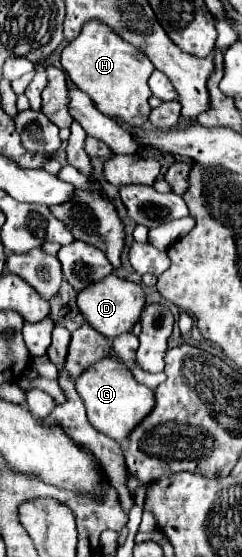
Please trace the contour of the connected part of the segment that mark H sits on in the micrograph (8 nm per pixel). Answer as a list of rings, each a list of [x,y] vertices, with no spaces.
[[[97,20],[87,22],[81,36],[63,48],[61,66],[69,80],[93,100],[95,108],[105,116],[111,116],[115,122],[137,128],[149,118],[151,106],[147,100],[151,98],[151,90],[147,86],[147,78],[155,68],[147,56],[115,36],[115,32],[105,24]]]

